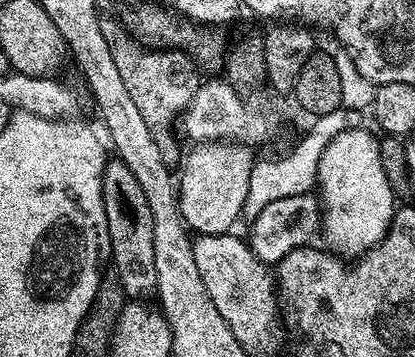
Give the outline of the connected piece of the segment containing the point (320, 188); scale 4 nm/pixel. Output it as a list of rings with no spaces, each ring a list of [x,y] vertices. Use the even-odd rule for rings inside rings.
[[[341,129],[333,133],[326,149],[319,155],[315,193],[321,206],[320,236],[325,236],[324,248],[345,259],[356,259],[370,246],[382,240],[395,212],[395,194],[380,159],[379,142],[365,129]]]

